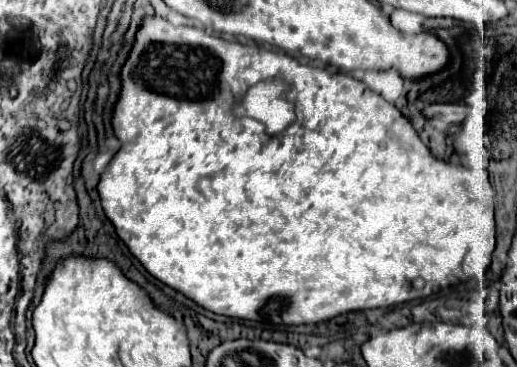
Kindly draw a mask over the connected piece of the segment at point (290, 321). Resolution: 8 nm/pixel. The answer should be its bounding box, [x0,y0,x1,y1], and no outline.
[98,17,496,325]

